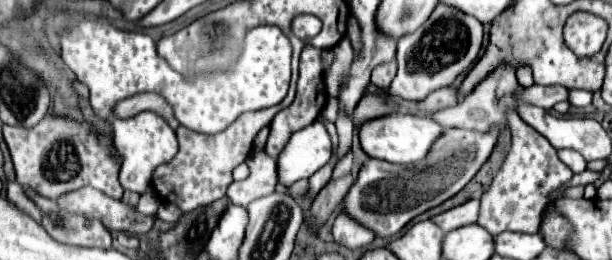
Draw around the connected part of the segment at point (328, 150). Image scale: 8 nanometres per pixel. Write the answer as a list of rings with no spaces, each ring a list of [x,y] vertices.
[[[314,122],[288,140],[282,156],[276,158],[278,164],[278,182],[282,186],[292,186],[302,178],[310,178],[320,170],[332,156],[332,142],[326,126]]]

